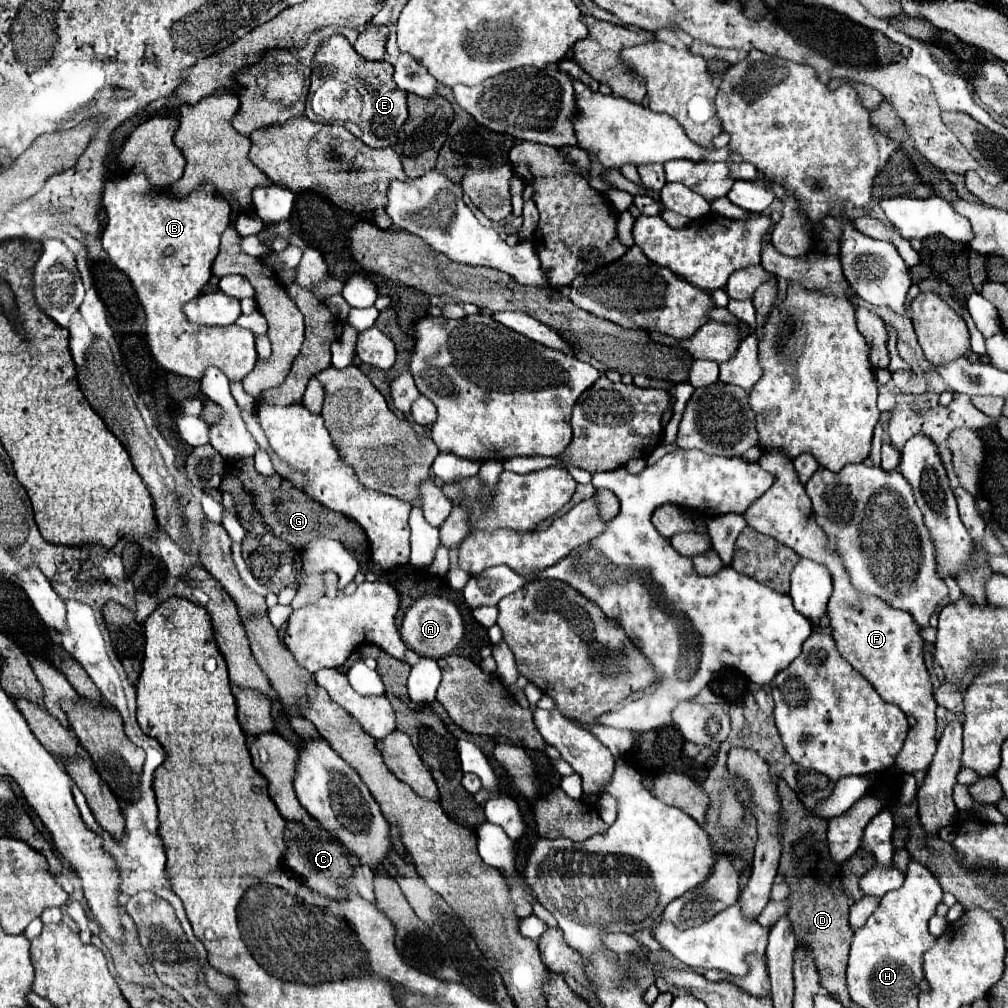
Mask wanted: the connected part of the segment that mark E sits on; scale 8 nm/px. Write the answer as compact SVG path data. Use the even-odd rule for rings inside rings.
M334 34L330 36L328 40L324 40L314 58L312 58L312 74L310 76L311 84L306 101L306 108L304 114L310 118L310 120L316 120L320 122L320 118L314 113L311 105L311 98L315 93L315 90L319 90L323 87L323 90L328 90L326 82L335 82L341 85L350 84L354 86L360 96L362 96L362 124L360 124L360 130L362 130L362 136L360 140L364 140L364 144L372 146L372 148L388 148L388 146L394 146L396 144L396 138L398 138L398 130L400 126L404 124L406 116L408 116L408 110L406 110L406 94L404 90L400 90L396 86L396 82L392 80L392 64L380 60L380 62L368 62L366 58L360 58L360 54L356 54L354 46L342 36L342 34Z

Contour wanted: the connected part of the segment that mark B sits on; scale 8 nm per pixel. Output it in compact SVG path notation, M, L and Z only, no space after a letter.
M132 174L132 176L118 178L118 180L110 180L110 182L106 184L106 188L104 188L104 206L106 206L106 214L108 214L108 226L106 226L104 234L102 234L102 246L104 246L104 250L108 252L110 260L112 260L124 274L128 274L128 278L132 280L132 286L134 286L134 290L136 290L136 294L138 294L138 298L140 298L140 304L144 306L144 312L146 312L146 334L148 334L150 350L152 350L156 362L158 362L164 370L168 370L168 372L174 372L174 374L180 374L180 376L186 376L186 378L194 378L194 380L200 380L200 376L204 374L204 370L206 370L208 366L220 368L220 370L230 378L230 382L242 380L242 378L254 368L254 364L256 364L254 334L252 334L250 330L238 328L238 326L234 326L234 324L232 324L232 326L212 326L212 328L210 328L210 326L196 326L196 324L188 322L186 316L184 316L184 312L182 312L182 306L184 306L190 298L198 296L198 294L202 292L202 286L208 284L208 280L210 280L210 276L212 276L212 270L210 270L210 268L212 268L212 262L214 262L214 258L216 258L216 254L218 254L220 236L222 236L222 232L228 228L228 224L230 224L230 204L218 194L218 190L216 190L212 184L202 184L202 186L198 186L198 188L194 190L194 194L190 194L190 196L186 196L186 198L180 200L180 198L174 198L174 196L170 194L170 188L154 188L154 186L148 182L148 178L146 178L144 174Z

